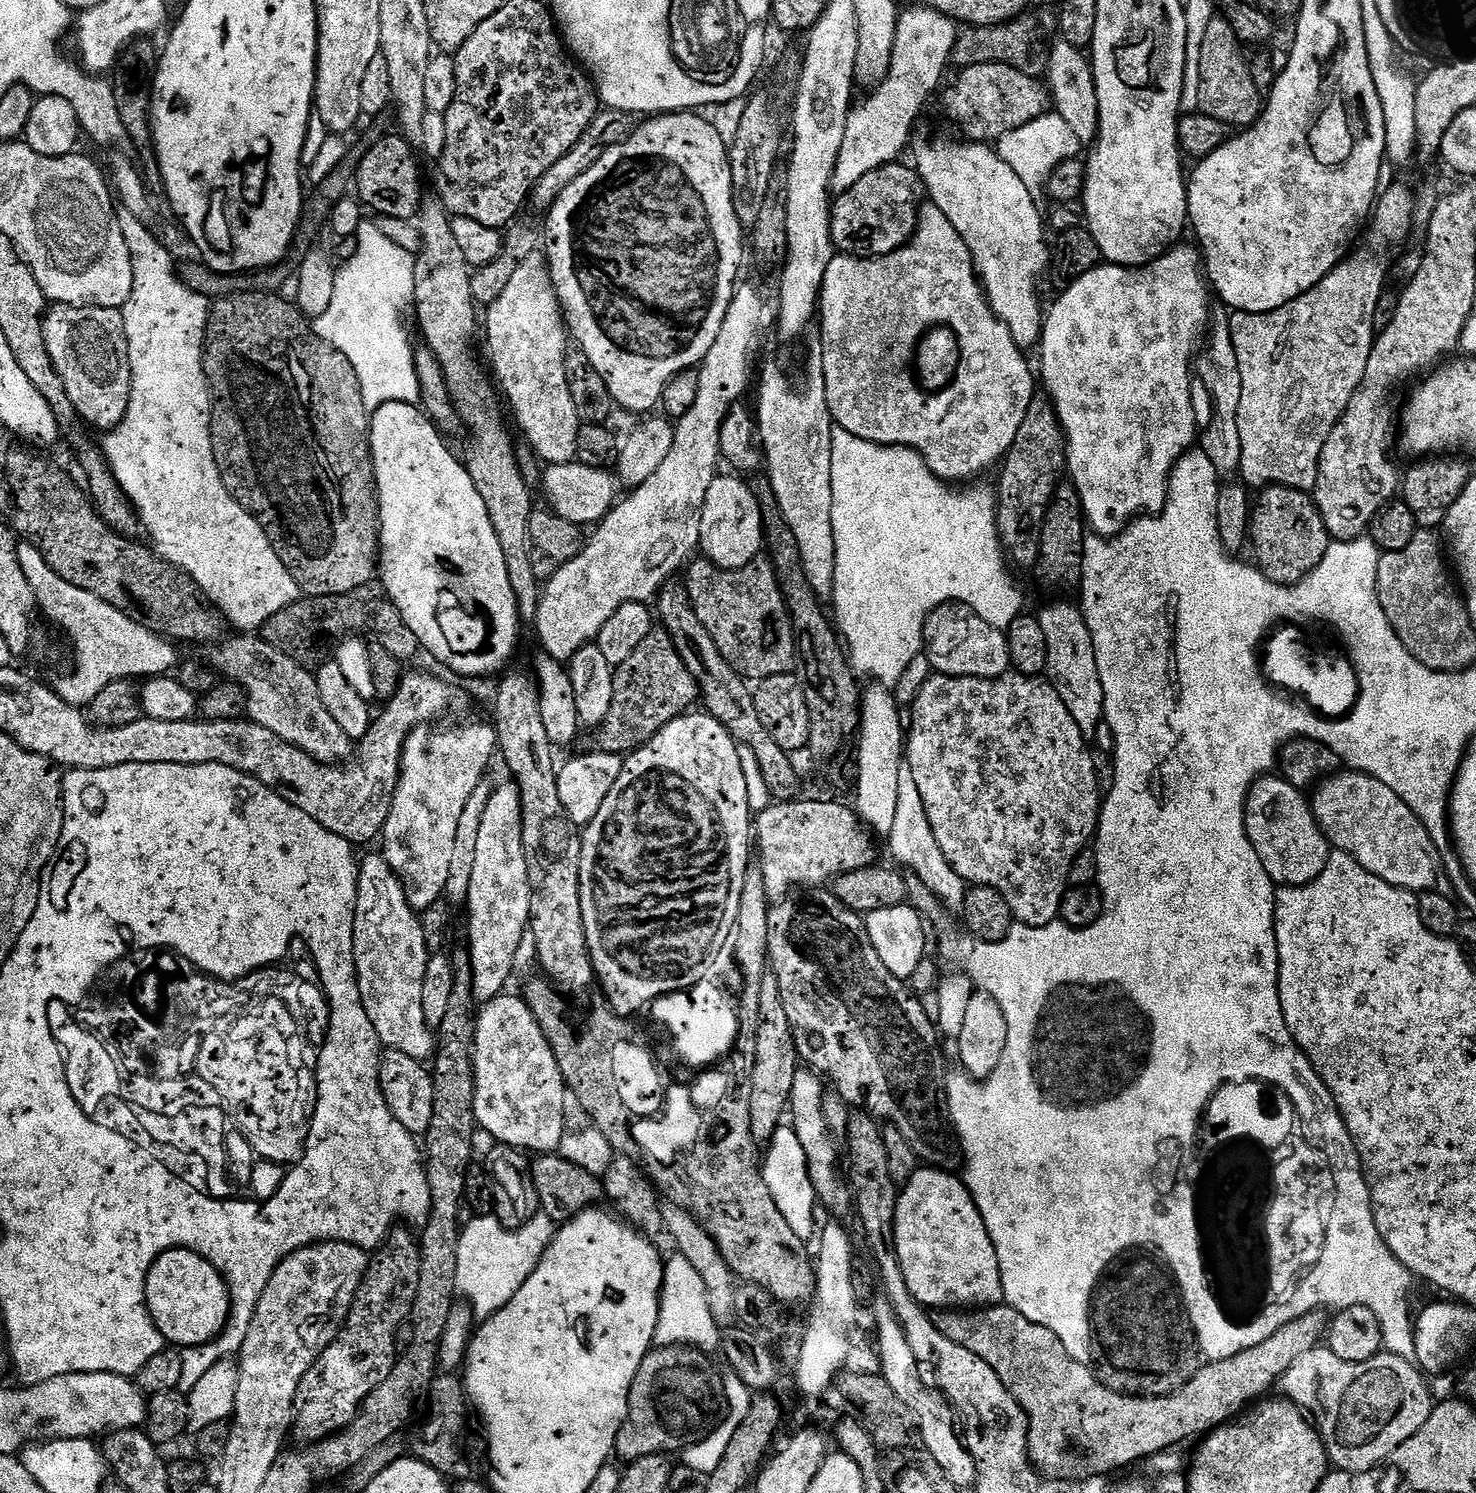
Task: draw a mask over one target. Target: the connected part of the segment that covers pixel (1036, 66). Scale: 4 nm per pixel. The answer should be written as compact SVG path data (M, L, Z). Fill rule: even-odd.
M1038 8L1029 10L1022 16L1008 21L1007 24L991 24L990 26L968 26L957 35L956 45L952 51L951 63L957 64L957 69L963 70L970 66L979 64L1005 64L1014 66L1014 70L1022 70L1027 76L1037 78L1043 77L1048 70L1048 53L1054 43L1054 37L1057 35L1056 12L1048 8Z

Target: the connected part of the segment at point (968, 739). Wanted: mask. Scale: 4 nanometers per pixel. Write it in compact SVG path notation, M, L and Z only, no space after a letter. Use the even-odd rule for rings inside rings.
M932 674L922 686L917 700L912 703L910 713L912 724L910 720L910 731L906 736L906 767L910 774L914 774L918 794L922 794L922 806L926 806L926 818L930 818L930 830L934 830L934 838L938 838L938 846L942 846L946 862L950 862L950 866L954 866L954 870L958 870L958 874L969 885L981 884L998 890L998 894L1010 902L1010 910L1019 923L1029 928L1044 928L1053 923L1059 917L1060 903L1070 887L1070 866L1095 837L1102 807L1102 788L1100 792L1096 764L1092 761L1093 749L1082 734L1078 722L1074 722L1070 710L1066 710L1066 702L1062 702L1058 690L1054 690L1051 680L1040 676L1005 674L996 680L987 680L973 676Z

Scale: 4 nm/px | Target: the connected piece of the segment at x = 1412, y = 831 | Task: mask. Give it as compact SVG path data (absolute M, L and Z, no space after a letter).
M1341 770L1323 781L1315 789L1314 795L1310 800L1312 813L1316 815L1318 826L1335 851L1350 854L1362 866L1366 866L1370 874L1390 882L1390 886L1405 888L1417 894L1449 891L1448 872L1438 854L1438 846L1434 846L1426 826L1416 817L1414 810L1410 810L1408 802L1401 798L1399 792L1386 786L1386 782L1378 782L1378 778L1364 772Z

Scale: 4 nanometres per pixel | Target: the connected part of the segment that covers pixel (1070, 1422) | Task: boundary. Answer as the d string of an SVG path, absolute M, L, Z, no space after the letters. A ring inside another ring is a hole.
M997 1306L979 1310L936 1310L931 1313L934 1326L938 1326L938 1330L946 1334L950 1342L966 1346L970 1354L978 1354L978 1358L982 1358L986 1366L990 1366L994 1374L998 1374L998 1378L1002 1378L1006 1390L1014 1394L1028 1416L1028 1458L1037 1473L1045 1477L1072 1476L1075 1472L1110 1472L1114 1468L1124 1468L1135 1460L1147 1461L1160 1452L1175 1449L1180 1446L1176 1444L1183 1440L1195 1441L1229 1423L1253 1402L1268 1394L1263 1392L1270 1391L1275 1384L1277 1387L1283 1381L1286 1370L1290 1370L1290 1366L1298 1362L1298 1358L1321 1347L1326 1336L1324 1316L1325 1313L1320 1310L1308 1312L1294 1322L1286 1322L1286 1326L1282 1326L1278 1334L1270 1334L1266 1342L1258 1342L1258 1346L1250 1346L1250 1350L1234 1354L1234 1358L1205 1363L1198 1374L1194 1374L1191 1382L1171 1396L1127 1396L1107 1388L1089 1365L1070 1358L1070 1354L1066 1354L1066 1346L1062 1346L1062 1338L1058 1338L1054 1330L1046 1330L1046 1326L1030 1322L1030 1318L1026 1318L1026 1314L1018 1310ZM1071 1444L1077 1444L1091 1456L1071 1456L1068 1453Z

